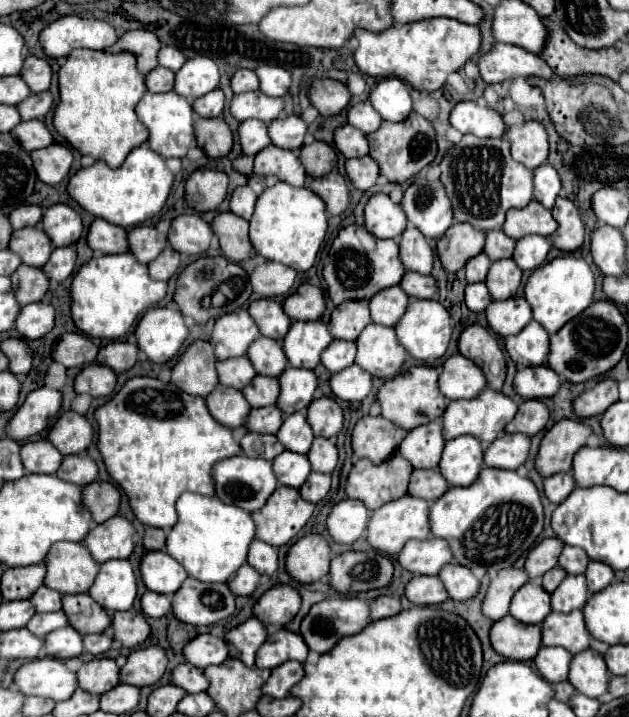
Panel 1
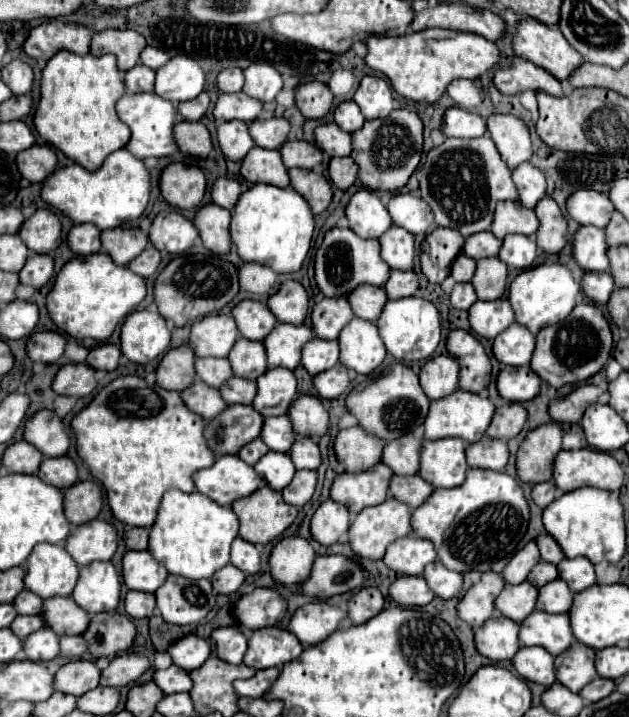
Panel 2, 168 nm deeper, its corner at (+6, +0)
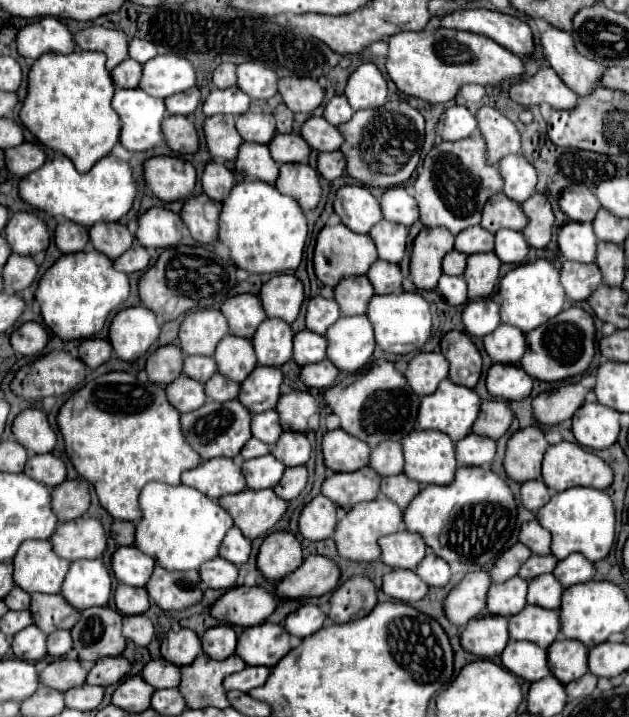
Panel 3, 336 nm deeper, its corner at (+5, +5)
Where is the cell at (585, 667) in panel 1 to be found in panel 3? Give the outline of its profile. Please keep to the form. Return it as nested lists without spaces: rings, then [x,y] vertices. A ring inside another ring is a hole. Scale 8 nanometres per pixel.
[[[561,638],[551,644],[551,648],[547,648],[547,664],[551,668],[551,674],[555,674],[561,684],[569,684],[589,670],[587,646],[579,640]]]

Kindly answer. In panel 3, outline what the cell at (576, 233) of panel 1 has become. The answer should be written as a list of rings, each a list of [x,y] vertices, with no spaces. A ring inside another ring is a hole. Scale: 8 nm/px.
[[[533,194],[531,200],[521,204],[523,212],[529,216],[529,224],[523,228],[523,236],[529,246],[545,248],[553,236],[555,216],[551,204],[543,194]]]

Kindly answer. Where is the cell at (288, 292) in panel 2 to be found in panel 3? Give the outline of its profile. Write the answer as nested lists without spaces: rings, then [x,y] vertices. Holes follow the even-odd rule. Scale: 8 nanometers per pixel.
[[[273,276],[261,288],[261,304],[269,318],[281,318],[287,324],[295,322],[305,300],[303,284],[295,276]]]

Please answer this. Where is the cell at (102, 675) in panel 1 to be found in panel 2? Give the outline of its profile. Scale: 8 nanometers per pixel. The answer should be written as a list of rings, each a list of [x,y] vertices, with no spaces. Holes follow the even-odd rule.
[[[70,661],[58,669],[54,675],[54,689],[60,693],[70,693],[74,697],[98,687],[100,669],[92,661]]]

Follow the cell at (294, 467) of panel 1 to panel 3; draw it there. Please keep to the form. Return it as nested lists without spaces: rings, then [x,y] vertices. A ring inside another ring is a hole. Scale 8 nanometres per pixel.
[[[273,454],[259,456],[253,460],[243,462],[243,474],[247,478],[247,488],[261,490],[261,488],[275,488],[285,472],[285,464],[275,460]]]

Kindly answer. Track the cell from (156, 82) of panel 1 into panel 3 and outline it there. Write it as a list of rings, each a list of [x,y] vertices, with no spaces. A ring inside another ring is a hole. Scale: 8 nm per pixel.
[[[127,58],[123,64],[111,70],[111,76],[119,88],[137,88],[141,82],[141,74],[143,74],[141,64],[131,58]]]

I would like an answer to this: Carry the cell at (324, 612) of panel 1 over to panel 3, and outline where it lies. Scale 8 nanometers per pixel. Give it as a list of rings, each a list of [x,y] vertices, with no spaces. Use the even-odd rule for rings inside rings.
[[[303,604],[301,608],[297,608],[295,612],[291,612],[285,618],[285,630],[291,636],[307,638],[307,636],[315,634],[317,630],[321,630],[323,624],[325,624],[325,620],[327,620],[327,614],[323,614],[319,610],[319,606],[315,606],[315,604]]]

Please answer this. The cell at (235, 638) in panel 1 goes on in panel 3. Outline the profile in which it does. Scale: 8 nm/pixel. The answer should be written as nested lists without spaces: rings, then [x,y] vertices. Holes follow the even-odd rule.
[[[219,624],[213,626],[205,632],[203,636],[203,650],[215,658],[215,660],[225,660],[227,656],[235,654],[237,648],[237,634],[229,624]]]

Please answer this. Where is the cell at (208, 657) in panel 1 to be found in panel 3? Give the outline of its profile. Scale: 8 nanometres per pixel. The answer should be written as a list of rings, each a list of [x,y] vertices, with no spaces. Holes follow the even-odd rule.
[[[181,628],[179,632],[173,630],[167,632],[161,644],[161,656],[175,666],[191,664],[195,656],[199,656],[199,652],[201,652],[201,638],[189,628]]]

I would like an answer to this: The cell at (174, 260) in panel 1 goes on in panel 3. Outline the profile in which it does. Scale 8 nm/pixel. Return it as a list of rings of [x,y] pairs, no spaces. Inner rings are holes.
[[[135,242],[123,256],[119,256],[119,260],[115,260],[115,268],[125,272],[125,274],[131,274],[131,272],[141,272],[149,266],[151,262],[151,254],[147,248],[143,248],[139,242]]]

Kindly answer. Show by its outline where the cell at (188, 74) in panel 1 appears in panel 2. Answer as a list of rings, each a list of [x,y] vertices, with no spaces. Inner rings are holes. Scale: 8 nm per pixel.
[[[176,55],[166,65],[156,69],[154,93],[172,103],[190,101],[204,91],[204,71],[190,59]]]

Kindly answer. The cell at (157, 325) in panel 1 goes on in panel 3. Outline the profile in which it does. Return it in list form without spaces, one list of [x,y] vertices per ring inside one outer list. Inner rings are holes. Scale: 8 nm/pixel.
[[[145,306],[125,308],[117,312],[109,328],[113,350],[119,358],[129,362],[145,356],[157,342],[159,334],[161,326],[157,322],[157,316]]]

